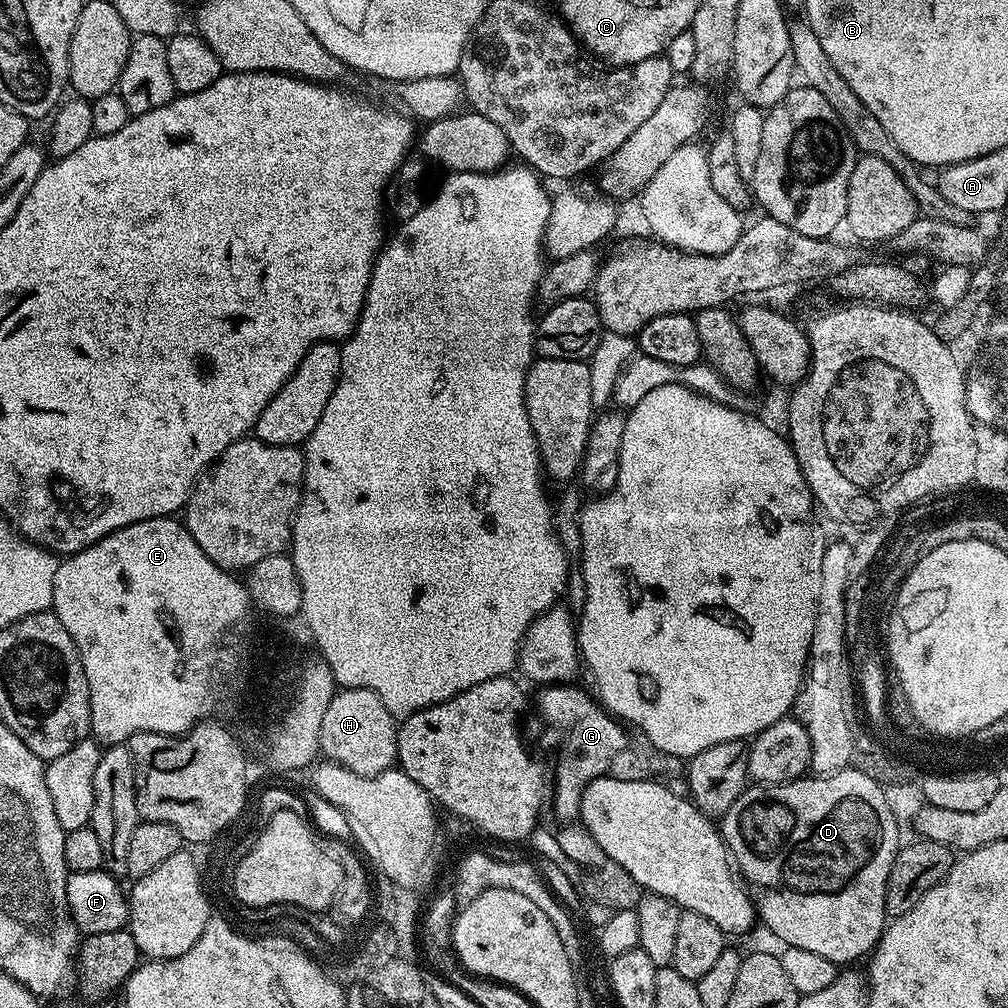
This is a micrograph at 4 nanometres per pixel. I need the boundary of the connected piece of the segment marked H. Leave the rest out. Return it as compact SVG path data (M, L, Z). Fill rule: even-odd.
M368 688L339 689L322 718L319 731L321 755L363 777L374 777L395 765L398 732L395 717L373 691Z

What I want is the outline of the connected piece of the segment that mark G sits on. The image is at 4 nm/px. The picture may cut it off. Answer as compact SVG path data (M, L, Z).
M561 684L541 687L536 700L543 726L543 742L551 742L552 728L558 730L562 742L563 756L557 758L554 768L554 812L564 822L562 824L572 824L579 819L586 786L605 775L617 754L628 746L628 732L622 728L624 726L593 695L588 696L575 686Z

